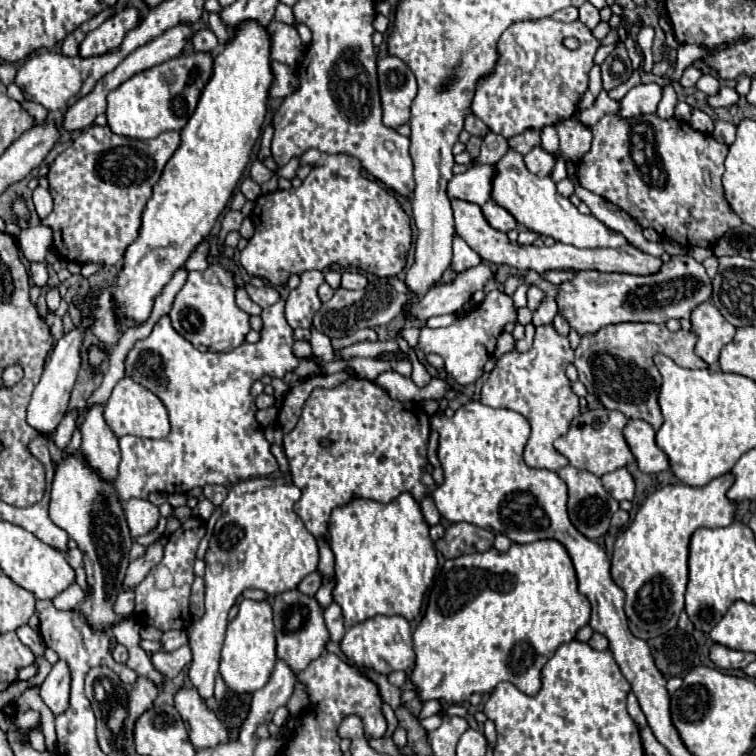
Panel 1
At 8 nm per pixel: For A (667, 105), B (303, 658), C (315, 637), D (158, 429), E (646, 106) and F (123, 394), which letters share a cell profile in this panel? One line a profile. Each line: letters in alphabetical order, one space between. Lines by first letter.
A
B C
D F
E

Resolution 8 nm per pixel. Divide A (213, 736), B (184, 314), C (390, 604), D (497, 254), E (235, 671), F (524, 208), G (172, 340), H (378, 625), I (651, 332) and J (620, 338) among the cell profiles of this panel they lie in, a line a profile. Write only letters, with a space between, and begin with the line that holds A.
A
B
C
D
E
F
G
H
I J

